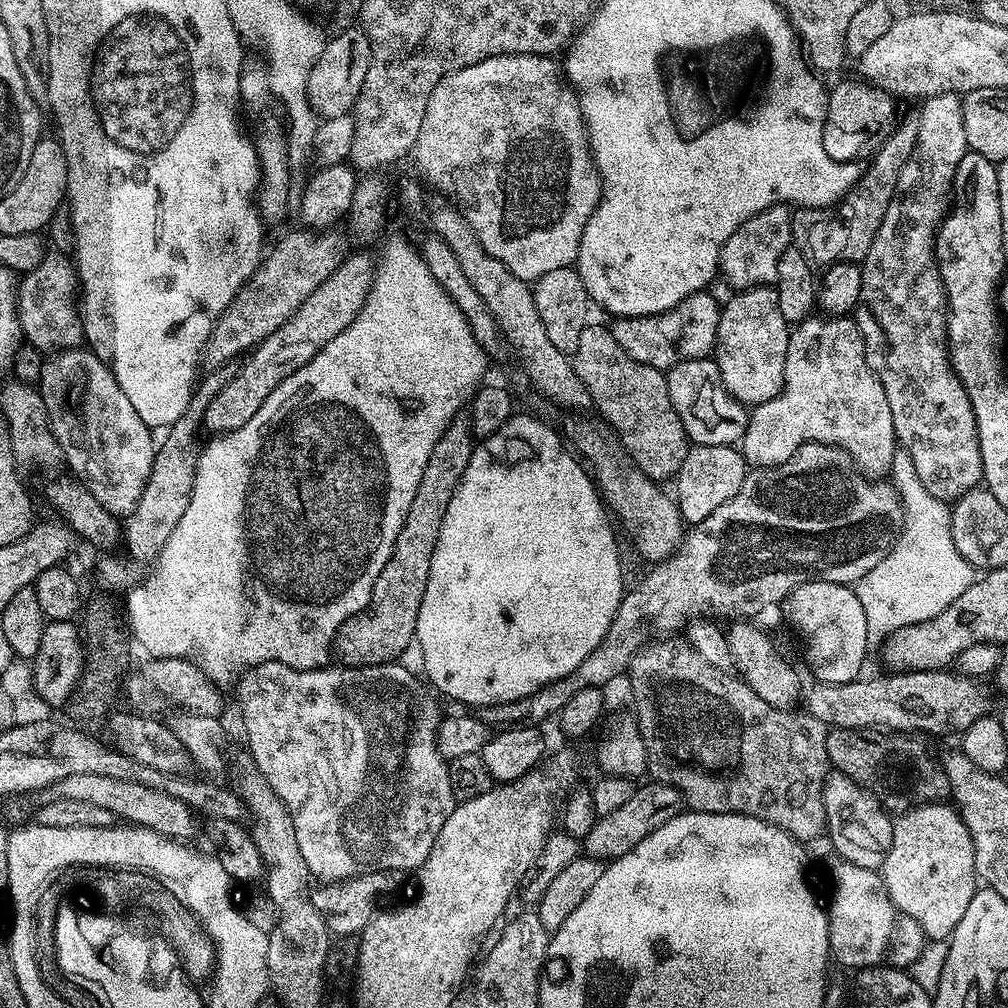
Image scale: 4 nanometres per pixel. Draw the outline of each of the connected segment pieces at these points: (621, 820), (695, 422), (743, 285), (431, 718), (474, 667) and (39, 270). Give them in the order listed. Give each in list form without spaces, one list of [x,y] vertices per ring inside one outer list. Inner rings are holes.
[[[659,782],[647,783],[644,785],[641,783],[636,789],[634,798],[629,798],[624,805],[618,806],[614,814],[606,814],[597,819],[590,834],[582,838],[582,848],[587,855],[601,862],[622,858],[622,854],[634,850],[634,846],[638,846],[638,842],[642,842],[642,838],[646,838],[658,826],[680,815],[685,803],[677,788]]]
[[[715,359],[683,360],[667,369],[666,375],[670,402],[674,402],[674,410],[678,410],[678,418],[682,418],[682,426],[693,445],[735,445],[743,441],[749,409],[728,393]]]
[[[776,205],[748,219],[726,240],[720,251],[719,271],[732,288],[747,290],[775,283],[778,261],[792,244],[791,211],[787,205]]]
[[[262,662],[245,667],[241,671],[244,673],[236,684],[236,696],[240,699],[240,716],[244,719],[245,730],[248,731],[246,750],[254,758],[258,770],[262,770],[266,782],[270,782],[274,794],[278,794],[286,810],[290,810],[294,835],[298,837],[298,850],[302,850],[302,858],[306,858],[309,877],[317,881],[342,880],[365,872],[384,871],[387,868],[418,870],[426,862],[434,846],[434,838],[438,838],[438,830],[446,826],[446,818],[450,818],[458,803],[450,790],[448,761],[436,745],[436,731],[440,728],[442,719],[442,711],[440,712],[439,706],[436,705],[437,697],[423,683],[420,685],[415,674],[402,665],[403,663],[393,662],[375,664],[369,668],[325,666],[299,672],[297,668],[291,668],[282,662]]]
[[[520,414],[513,415],[498,431],[483,437],[473,447],[460,485],[454,490],[454,498],[450,498],[446,506],[442,530],[438,530],[438,542],[434,546],[430,562],[430,578],[426,582],[426,594],[422,594],[422,606],[418,610],[416,623],[415,643],[418,648],[420,644],[420,652],[424,655],[424,672],[429,680],[427,683],[441,697],[449,696],[452,700],[474,704],[476,708],[526,698],[551,680],[570,674],[582,663],[582,658],[586,658],[586,654],[590,654],[590,650],[594,650],[594,646],[598,646],[598,642],[606,638],[606,630],[610,630],[610,622],[614,622],[620,599],[626,593],[624,572],[620,569],[620,548],[616,545],[612,524],[604,513],[605,501],[593,477],[592,480],[588,477],[589,469],[573,455],[570,448],[569,452],[567,446],[560,441],[559,434],[550,425],[543,424],[532,416]]]
[[[49,251],[40,265],[23,273],[18,284],[16,315],[20,317],[23,339],[42,353],[67,352],[85,343],[84,321],[78,307],[76,265],[65,253]]]

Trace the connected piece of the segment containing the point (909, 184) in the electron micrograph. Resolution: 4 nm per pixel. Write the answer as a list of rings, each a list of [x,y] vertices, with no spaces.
[[[934,94],[919,108],[920,113],[915,117],[918,122],[916,145],[906,166],[902,166],[902,174],[898,174],[898,186],[890,206],[886,206],[886,218],[882,218],[882,226],[878,226],[878,234],[874,234],[874,242],[870,242],[870,250],[860,264],[862,294],[854,319],[864,339],[866,362],[878,382],[882,382],[882,390],[886,390],[899,447],[908,451],[914,470],[918,470],[918,478],[922,478],[922,486],[926,486],[934,498],[955,502],[973,488],[981,487],[984,467],[971,396],[953,368],[950,355],[948,295],[940,277],[940,264],[936,261],[936,234],[950,211],[956,171],[970,149],[962,126],[959,95]]]

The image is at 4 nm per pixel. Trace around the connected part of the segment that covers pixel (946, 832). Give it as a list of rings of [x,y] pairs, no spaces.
[[[924,802],[919,806],[912,806],[903,815],[897,815],[892,826],[890,854],[886,854],[886,858],[884,859],[882,875],[884,884],[888,888],[888,893],[892,899],[892,904],[896,907],[897,913],[914,918],[914,922],[918,922],[918,926],[922,926],[922,930],[928,940],[948,940],[949,937],[951,937],[952,931],[958,926],[958,922],[961,921],[962,914],[966,911],[966,906],[969,905],[971,898],[974,897],[978,889],[978,879],[975,870],[974,842],[971,840],[970,830],[964,825],[963,818],[960,816],[959,811],[948,802]]]

